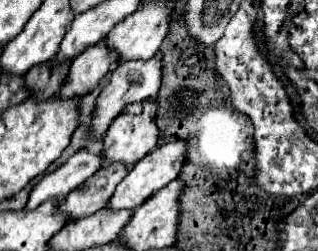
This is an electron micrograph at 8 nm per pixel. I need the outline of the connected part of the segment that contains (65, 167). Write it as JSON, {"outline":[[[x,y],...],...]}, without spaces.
{"outline":[[[87,149],[77,151],[67,163],[57,167],[55,171],[47,173],[29,193],[29,201],[25,211],[31,211],[45,203],[47,199],[65,199],[71,191],[81,187],[93,173],[101,169],[101,157],[89,153]]]}

